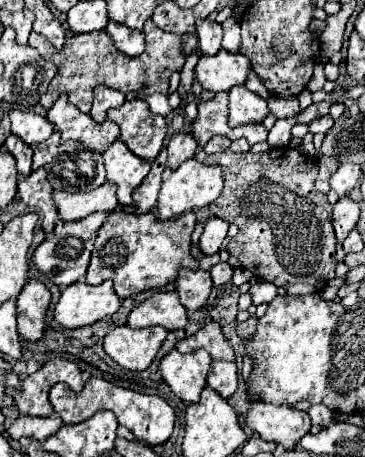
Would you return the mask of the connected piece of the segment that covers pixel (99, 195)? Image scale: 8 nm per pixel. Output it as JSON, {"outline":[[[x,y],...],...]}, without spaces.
{"outline":[[[111,182],[83,194],[67,194],[63,190],[53,192],[53,200],[61,220],[79,220],[91,212],[111,212],[117,206],[115,186]]]}

